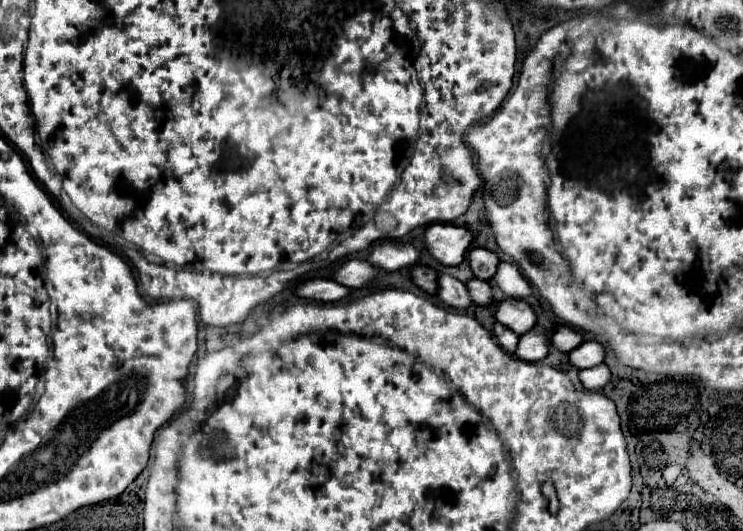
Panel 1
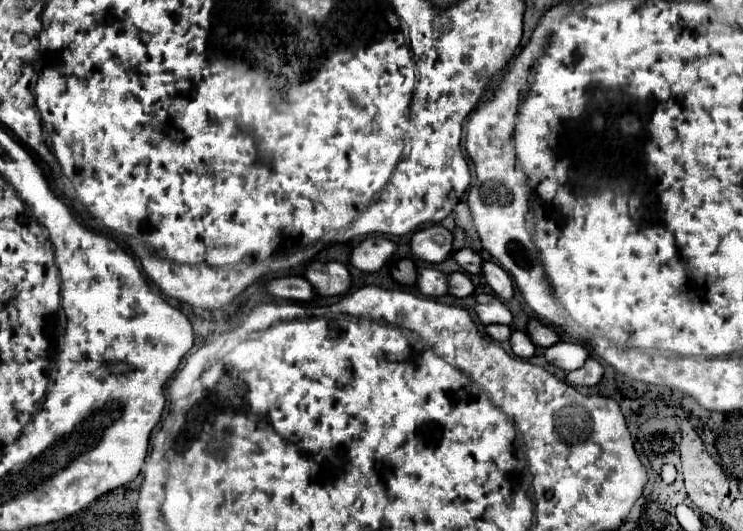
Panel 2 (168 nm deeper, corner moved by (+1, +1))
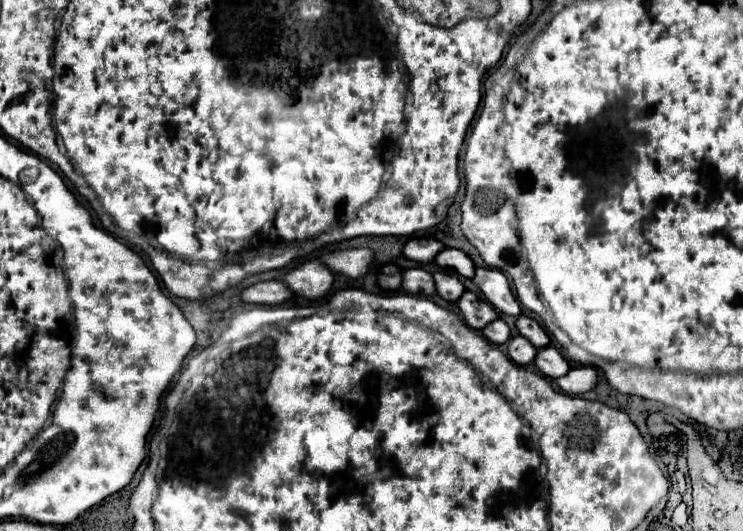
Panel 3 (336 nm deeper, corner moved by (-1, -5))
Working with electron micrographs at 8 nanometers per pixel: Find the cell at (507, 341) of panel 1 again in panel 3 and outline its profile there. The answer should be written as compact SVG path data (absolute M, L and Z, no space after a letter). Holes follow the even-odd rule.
M495 319L493 323L485 325L485 327L481 329L481 333L483 333L491 343L495 343L495 345L509 341L509 327L507 327L507 323L505 323L503 319Z

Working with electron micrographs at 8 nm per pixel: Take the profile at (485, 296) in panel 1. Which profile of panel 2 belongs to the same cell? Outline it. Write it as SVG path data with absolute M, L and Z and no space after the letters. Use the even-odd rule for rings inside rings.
M451 273L449 275L449 285L451 285L451 295L455 297L469 297L475 291L475 285L465 273Z

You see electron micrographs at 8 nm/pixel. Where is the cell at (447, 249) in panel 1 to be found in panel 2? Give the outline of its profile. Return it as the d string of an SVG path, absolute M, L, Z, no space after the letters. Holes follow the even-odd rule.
M441 225L419 229L411 239L411 251L421 261L443 263L453 251L453 235Z

